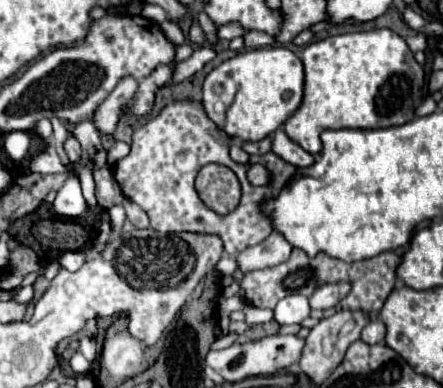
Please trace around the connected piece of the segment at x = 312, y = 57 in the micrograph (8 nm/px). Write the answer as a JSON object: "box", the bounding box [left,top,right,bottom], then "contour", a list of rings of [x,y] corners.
{"box":[283,28,425,156],"contour":[[[387,28],[311,42],[303,50],[303,66],[303,102],[283,124],[283,130],[313,156],[323,148],[319,138],[323,130],[401,126],[415,118],[413,110],[423,100],[425,72],[413,58],[407,42]]]}

